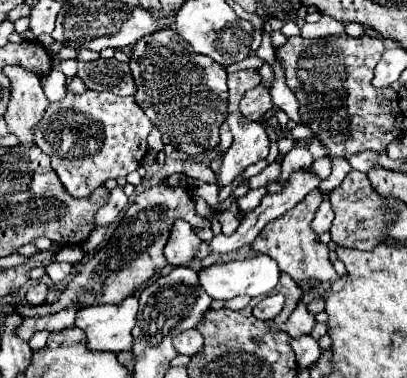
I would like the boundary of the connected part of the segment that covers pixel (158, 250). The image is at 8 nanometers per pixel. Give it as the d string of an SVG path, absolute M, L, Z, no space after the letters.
M157 185L139 193L135 197L135 203L129 203L129 207L125 209L121 223L113 231L111 239L103 245L101 251L93 255L91 261L83 265L81 273L75 275L75 279L67 285L59 301L53 305L55 307L53 311L61 311L75 303L79 305L121 303L125 297L133 295L145 281L161 273L161 269L167 265L163 247L169 239L175 219L185 219L191 223L191 227L197 227L197 229L211 227L209 219L197 215L195 201L187 185L177 185L177 187Z

